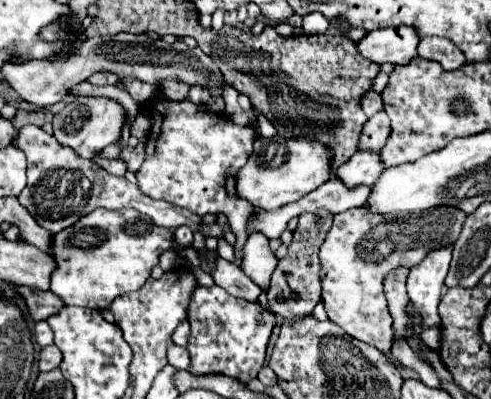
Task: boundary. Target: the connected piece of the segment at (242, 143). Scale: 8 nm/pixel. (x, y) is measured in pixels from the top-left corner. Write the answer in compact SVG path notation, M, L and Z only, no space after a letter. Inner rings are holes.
M97 72L88 78L88 82L94 86L114 86L120 82L136 100L140 112L144 112L150 118L146 158L135 173L138 186L150 198L190 208L198 216L224 214L228 218L228 224L232 226L232 232L238 236L236 254L240 256L240 250L246 242L246 222L254 212L254 208L238 194L228 196L226 178L228 176L236 178L238 170L248 162L248 156L252 154L252 144L258 138L256 130L252 130L250 126L232 124L230 120L228 124L218 124L222 122L218 114L208 112L204 106L196 108L196 104L190 102L188 98L180 102L168 100L162 96L162 90L158 86L144 84L134 76L122 78L112 72Z

